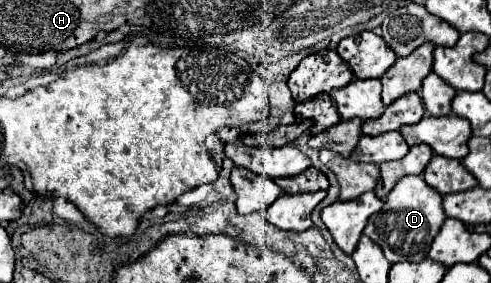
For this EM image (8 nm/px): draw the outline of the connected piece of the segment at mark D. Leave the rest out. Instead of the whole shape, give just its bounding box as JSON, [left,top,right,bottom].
[363,175,447,263]

